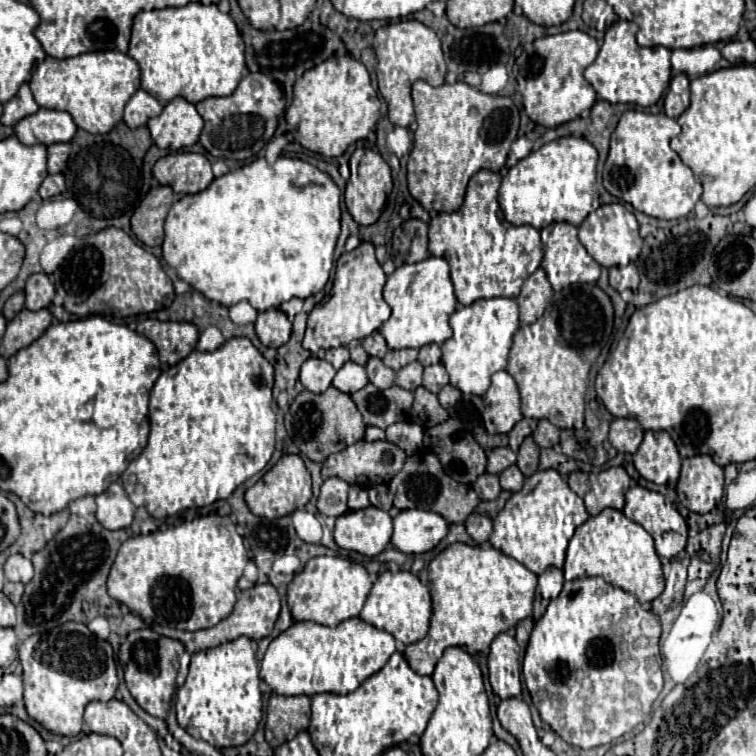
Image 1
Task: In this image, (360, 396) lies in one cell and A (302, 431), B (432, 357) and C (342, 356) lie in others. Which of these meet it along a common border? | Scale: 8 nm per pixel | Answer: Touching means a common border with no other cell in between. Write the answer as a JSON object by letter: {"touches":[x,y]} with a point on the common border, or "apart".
{"A":{"touches":[358,410]},"B":"apart","C":"apart"}

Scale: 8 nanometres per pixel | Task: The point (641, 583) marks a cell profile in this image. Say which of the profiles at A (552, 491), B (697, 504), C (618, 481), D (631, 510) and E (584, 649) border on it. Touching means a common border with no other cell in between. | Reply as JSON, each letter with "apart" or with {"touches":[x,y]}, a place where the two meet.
{"A":{"touches":[569,541]},"B":"apart","C":{"touches":[606,508]},"D":{"touches":[645,530]},"E":{"touches":[609,584]}}

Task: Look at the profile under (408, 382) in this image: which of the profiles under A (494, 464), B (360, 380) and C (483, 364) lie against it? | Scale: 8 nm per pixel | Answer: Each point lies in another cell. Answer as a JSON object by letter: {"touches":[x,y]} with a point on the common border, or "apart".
{"A":"apart","B":"apart","C":"apart"}

